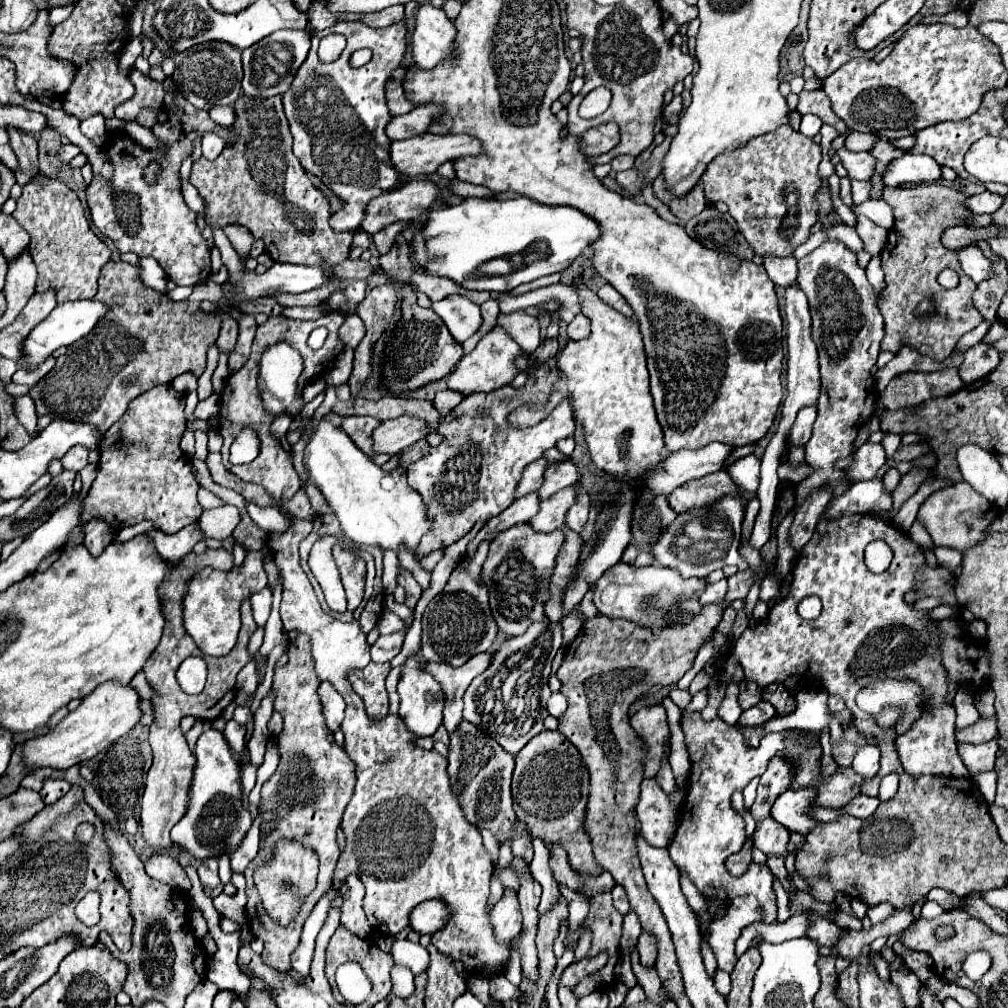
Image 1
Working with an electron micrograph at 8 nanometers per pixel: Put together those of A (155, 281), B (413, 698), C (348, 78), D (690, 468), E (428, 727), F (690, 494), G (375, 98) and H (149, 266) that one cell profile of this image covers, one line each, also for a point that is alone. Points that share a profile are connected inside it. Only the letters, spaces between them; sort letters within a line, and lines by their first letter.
A H
B E
C G
D
F

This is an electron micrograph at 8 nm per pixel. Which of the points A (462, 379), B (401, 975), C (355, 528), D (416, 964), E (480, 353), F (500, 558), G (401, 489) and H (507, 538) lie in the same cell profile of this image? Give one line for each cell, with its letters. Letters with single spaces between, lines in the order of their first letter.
A E
B
C G
D
F H

